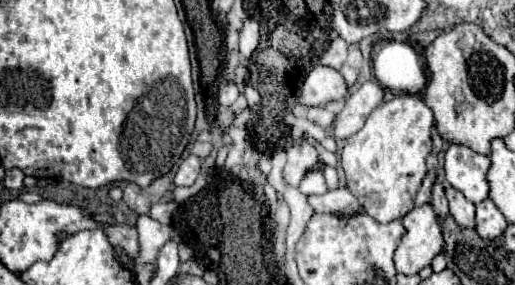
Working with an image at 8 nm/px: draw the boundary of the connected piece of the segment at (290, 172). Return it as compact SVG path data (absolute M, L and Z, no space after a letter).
M300 137L300 145L292 145L286 153L288 153L288 161L286 161L286 167L284 167L284 179L292 187L298 187L300 179L310 169L316 169L320 165L318 151L306 137Z

